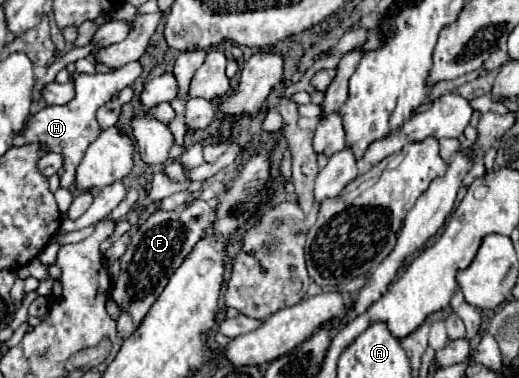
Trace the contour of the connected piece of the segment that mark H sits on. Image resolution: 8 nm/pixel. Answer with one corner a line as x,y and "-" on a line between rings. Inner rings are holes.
136,61
136,63
124,65
122,69
114,69
112,73
94,73
94,75
84,75
82,73
82,75
78,75
74,79
74,89
76,89
74,99
66,105
46,105
36,115
32,115
30,123
28,123
28,129
16,137
18,145
40,143
46,151
60,153
64,157
64,165
62,165
64,175
60,177
60,187
72,191
76,167
78,167
80,159
84,157
84,151
88,149
88,145
92,141
96,141
100,131
102,131
96,123
98,107
108,103
116,91
122,91
126,85
132,85
136,75
140,75
140,73
142,73
142,67

